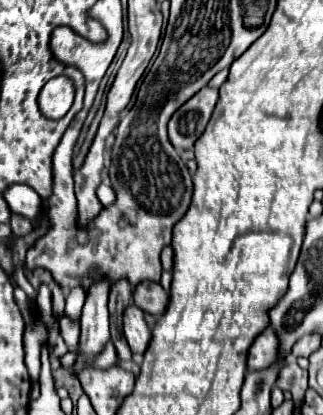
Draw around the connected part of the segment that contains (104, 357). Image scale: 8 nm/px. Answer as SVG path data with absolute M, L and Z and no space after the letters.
M108 342L104 352L94 360L96 368L110 368L110 366L118 366L118 364L120 364L118 362L118 354L116 354L116 348L114 348L112 342Z

